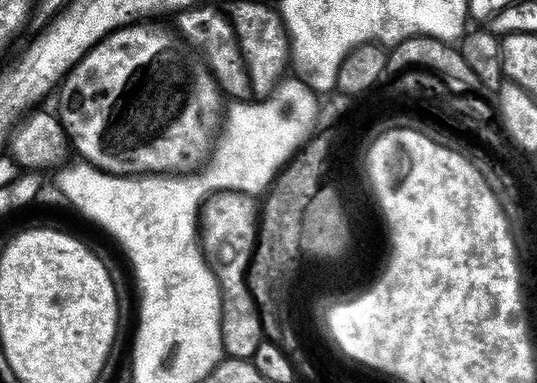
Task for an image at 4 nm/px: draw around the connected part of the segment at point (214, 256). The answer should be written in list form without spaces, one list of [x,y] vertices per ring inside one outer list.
[[[218,192],[205,204],[208,205],[202,208],[202,247],[220,287],[224,350],[231,359],[252,362],[258,346],[266,343],[266,320],[248,285],[248,267],[252,265],[258,239],[258,204],[242,192]]]

